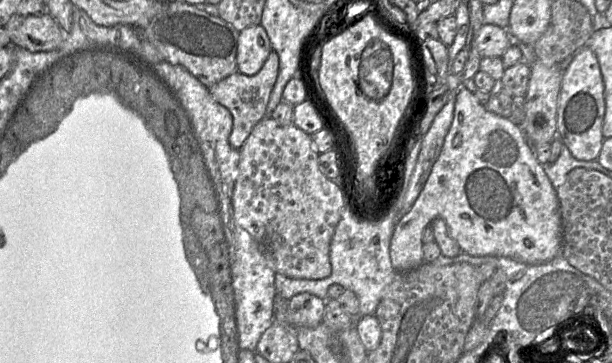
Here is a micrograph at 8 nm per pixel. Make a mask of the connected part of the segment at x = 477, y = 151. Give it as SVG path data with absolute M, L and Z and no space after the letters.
M460 87L455 94L453 119L445 136L441 151L436 159L430 175L411 209L397 222L390 242L390 261L396 272L405 272L415 269L424 263L422 235L427 226L436 218L445 220L451 237L457 242L462 252L471 256L508 257L525 264L541 264L552 260L561 253L561 217L556 189L552 186L545 173L544 166L540 164L534 154L534 148L529 143L522 128L509 118L501 117L487 111L475 99L473 93Z

